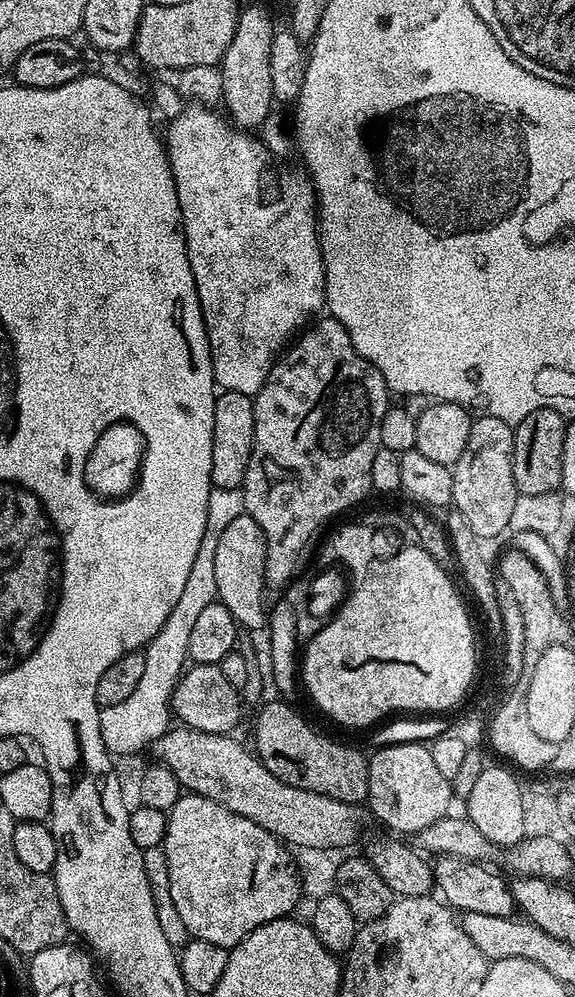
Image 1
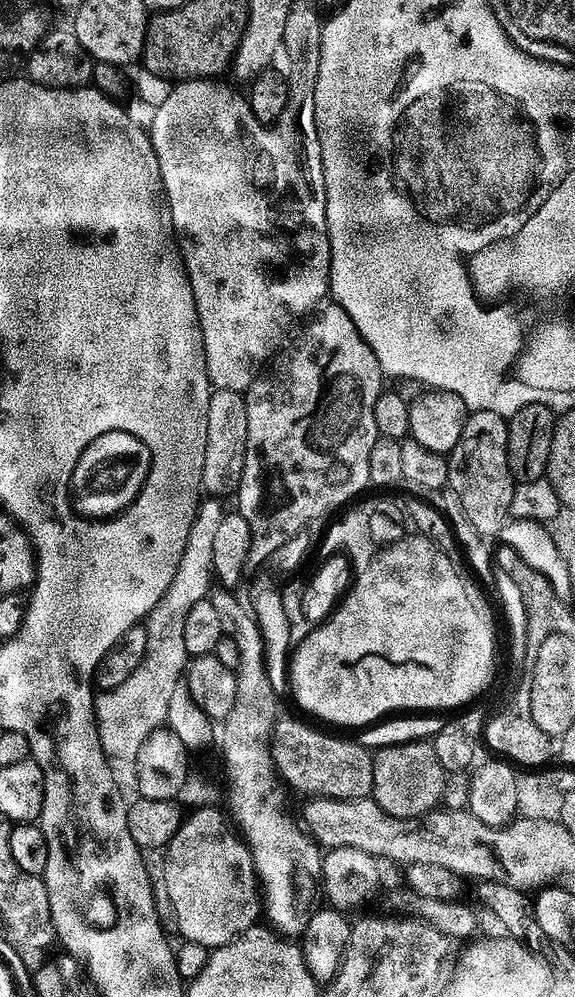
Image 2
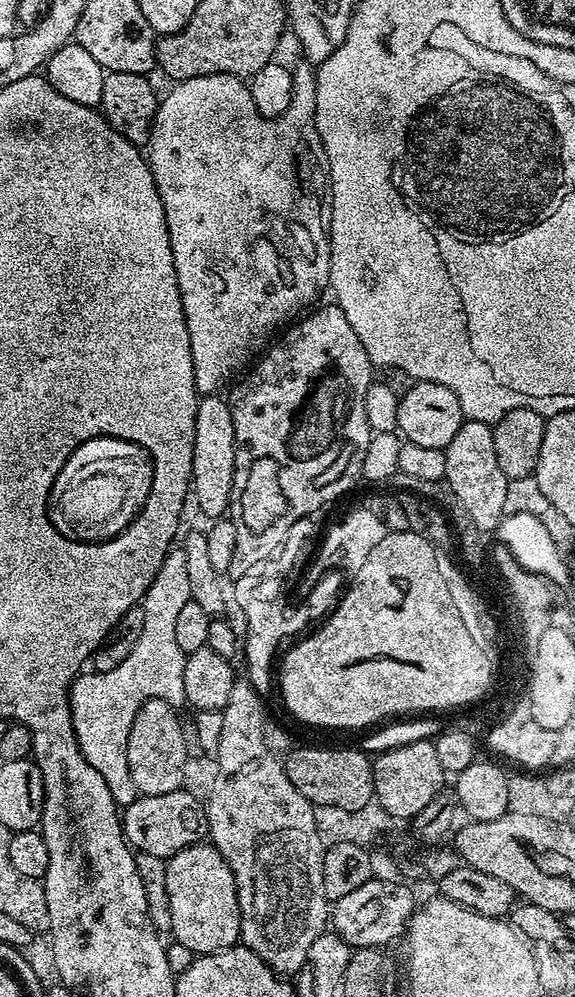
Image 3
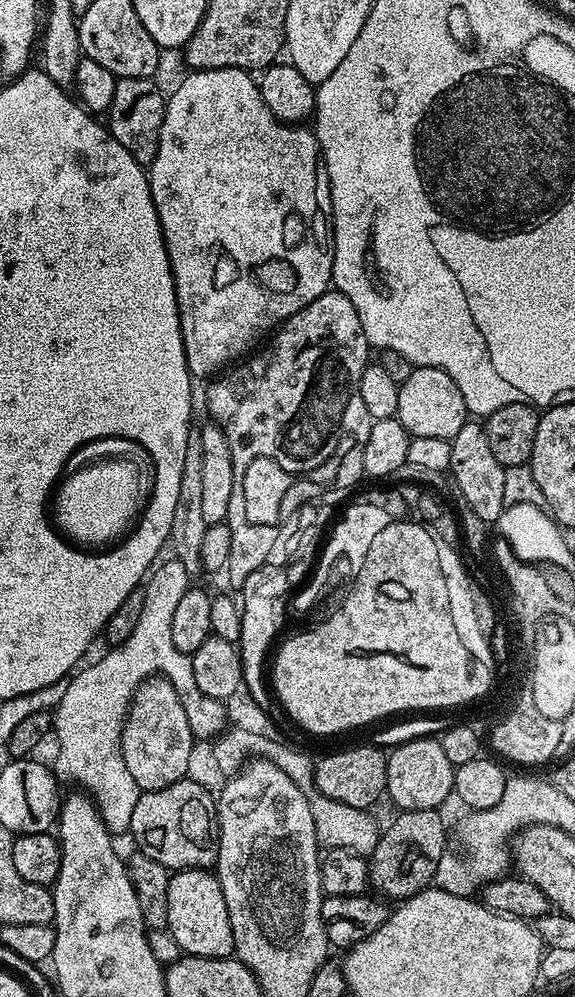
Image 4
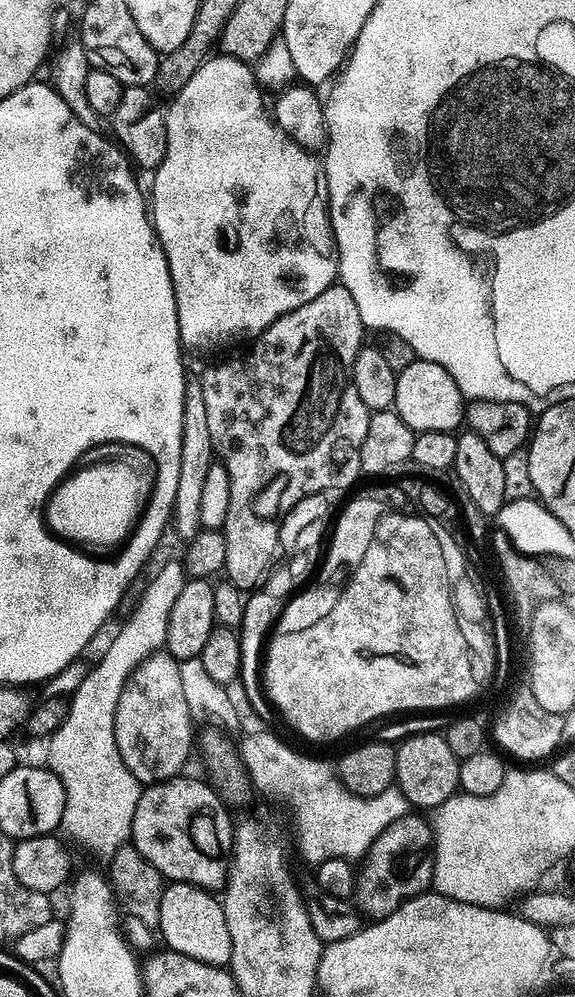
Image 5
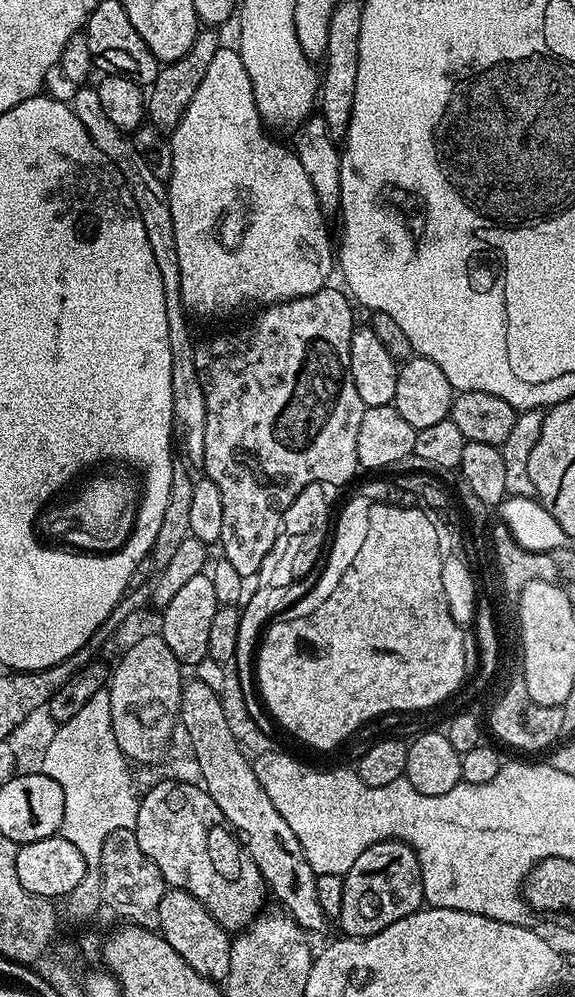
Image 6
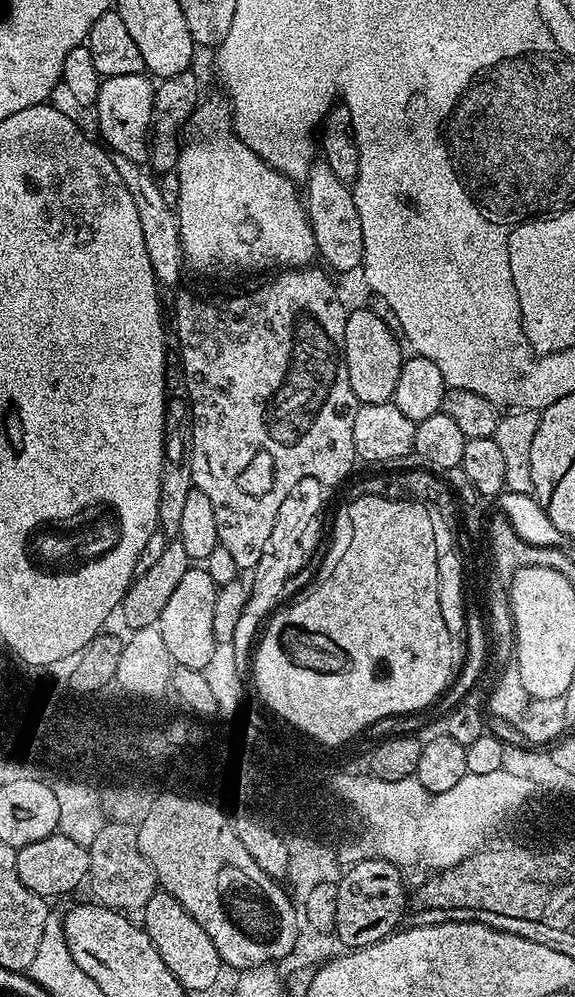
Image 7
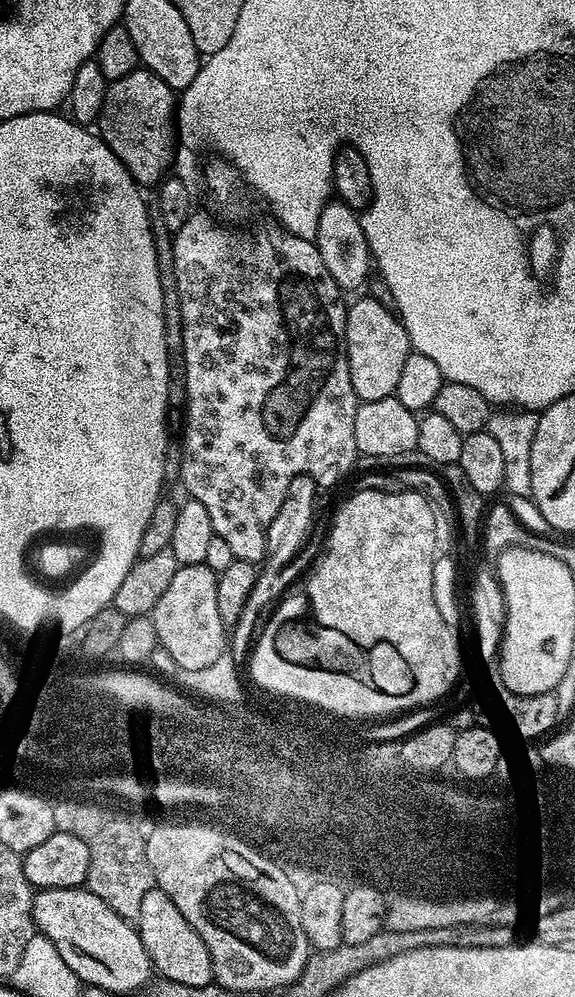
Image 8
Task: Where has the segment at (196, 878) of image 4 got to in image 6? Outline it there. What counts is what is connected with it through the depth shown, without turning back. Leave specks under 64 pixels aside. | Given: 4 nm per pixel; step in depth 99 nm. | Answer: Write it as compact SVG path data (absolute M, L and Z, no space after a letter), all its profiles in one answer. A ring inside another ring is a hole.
M169 887L162 894L162 902L158 902L158 918L160 935L166 942L170 942L170 946L174 946L174 950L178 950L178 954L182 954L186 966L207 980L227 980L232 949L230 933L213 918L206 906L202 906L202 902L198 902L198 898L194 898L194 894L181 888Z

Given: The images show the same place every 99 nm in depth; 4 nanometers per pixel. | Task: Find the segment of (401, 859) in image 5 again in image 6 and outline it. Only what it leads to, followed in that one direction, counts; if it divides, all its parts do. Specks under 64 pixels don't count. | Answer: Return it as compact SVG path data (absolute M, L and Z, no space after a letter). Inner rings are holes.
M383 840L364 850L343 875L342 910L336 917L349 939L370 937L399 918L420 910L424 901L421 864L417 854L401 840Z

